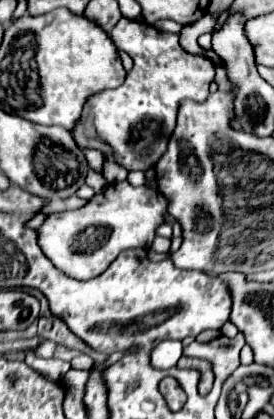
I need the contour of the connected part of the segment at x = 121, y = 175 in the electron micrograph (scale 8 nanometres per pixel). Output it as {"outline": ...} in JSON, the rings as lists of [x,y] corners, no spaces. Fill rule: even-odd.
{"outline":[[[105,158],[105,166],[103,166],[103,176],[107,178],[107,182],[121,182],[121,180],[125,180],[125,176],[127,176],[127,170],[125,168],[121,168],[121,166],[117,166],[111,158]]]}

